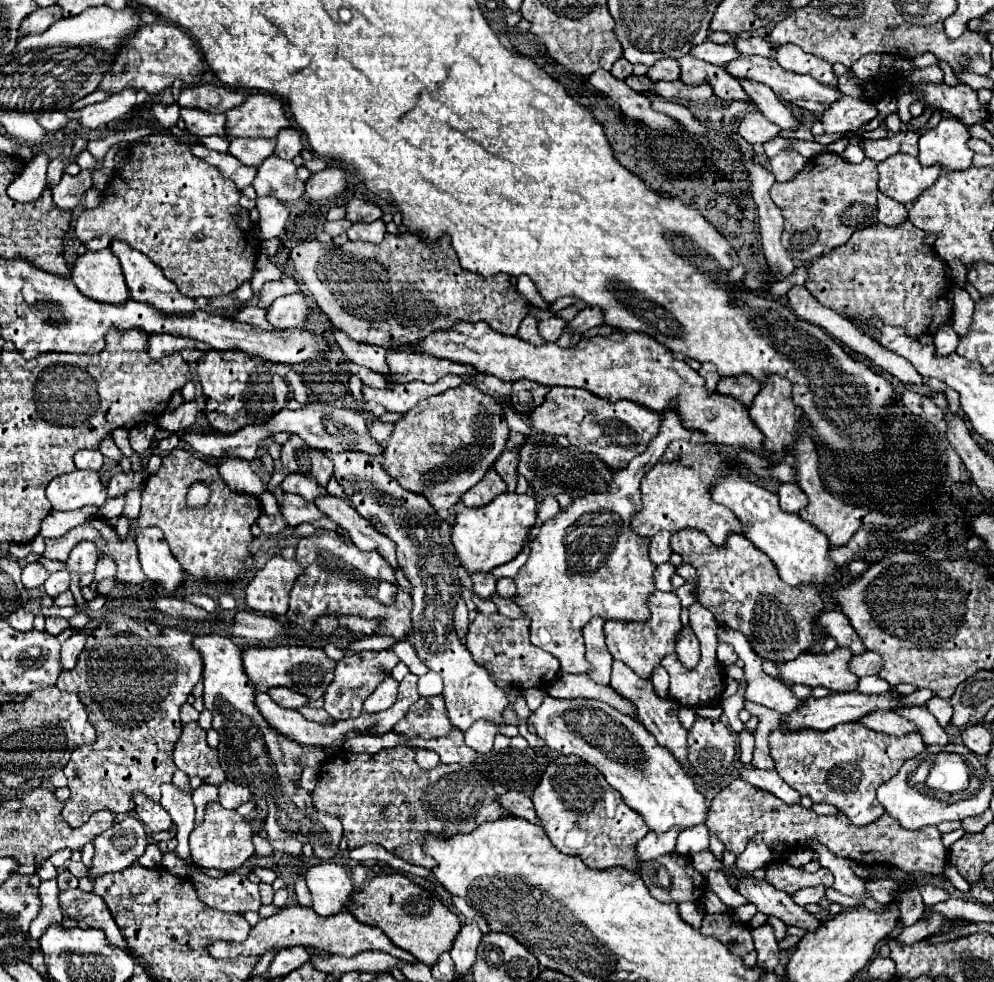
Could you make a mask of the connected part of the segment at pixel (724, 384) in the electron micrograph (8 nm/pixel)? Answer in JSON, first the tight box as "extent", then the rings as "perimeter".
{"extent":[716,376,760,406],"perimeter":[[[730,376],[730,378],[722,378],[718,382],[716,392],[732,396],[732,398],[740,400],[742,404],[750,406],[754,396],[760,392],[760,382],[752,376]]]}

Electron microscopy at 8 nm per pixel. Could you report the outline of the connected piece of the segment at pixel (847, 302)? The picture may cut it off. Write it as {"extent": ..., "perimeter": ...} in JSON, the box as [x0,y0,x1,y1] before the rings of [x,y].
{"extent":[804,220,954,338],"perimeter":[[[904,220],[904,222],[898,224],[898,226],[872,224],[872,226],[868,226],[868,228],[856,230],[856,232],[850,236],[850,240],[848,240],[846,244],[842,244],[840,248],[830,250],[826,256],[822,256],[822,258],[810,262],[810,266],[806,266],[806,268],[808,268],[808,278],[806,278],[806,284],[804,284],[804,286],[808,288],[808,292],[810,292],[820,304],[824,304],[824,306],[836,310],[838,314],[846,314],[846,316],[856,314],[856,316],[860,316],[860,318],[864,316],[864,320],[868,320],[868,318],[872,318],[872,316],[878,316],[878,318],[882,318],[882,320],[884,320],[886,324],[890,324],[890,326],[900,326],[900,328],[904,328],[904,330],[908,332],[908,336],[912,336],[912,338],[920,338],[922,334],[934,334],[934,332],[938,330],[938,326],[942,326],[942,324],[952,316],[954,304],[950,306],[950,282],[952,282],[950,268],[948,268],[948,264],[946,264],[938,254],[930,252],[930,250],[924,246],[924,232],[918,230],[910,220]]]}

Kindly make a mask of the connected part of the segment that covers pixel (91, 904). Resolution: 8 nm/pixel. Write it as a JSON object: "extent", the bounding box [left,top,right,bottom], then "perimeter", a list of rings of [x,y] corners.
{"extent":[60,888,128,950],"perimeter":[[[74,888],[68,892],[60,892],[60,906],[62,906],[64,914],[68,914],[80,922],[84,920],[86,926],[90,926],[90,928],[104,930],[110,944],[128,950],[120,928],[112,920],[108,906],[104,904],[104,900],[100,896],[90,894],[90,892],[82,892],[80,888]]]}

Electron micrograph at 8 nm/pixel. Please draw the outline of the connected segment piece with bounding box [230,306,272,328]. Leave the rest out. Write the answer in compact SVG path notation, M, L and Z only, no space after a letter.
M242 306L234 316L230 318L236 318L240 322L248 322L252 326L264 326L264 328L272 328L270 322L266 320L266 314L262 312L262 308L258 306Z

